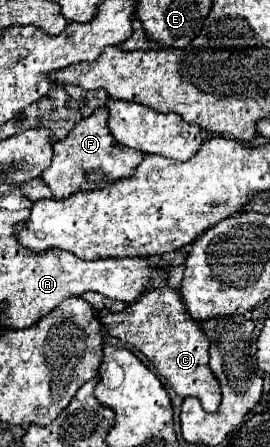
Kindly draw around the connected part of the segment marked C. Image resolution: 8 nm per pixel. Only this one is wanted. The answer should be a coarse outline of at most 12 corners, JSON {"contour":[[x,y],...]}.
{"contour":[[174,288],[98,318],[178,396],[218,410],[210,340]]}

